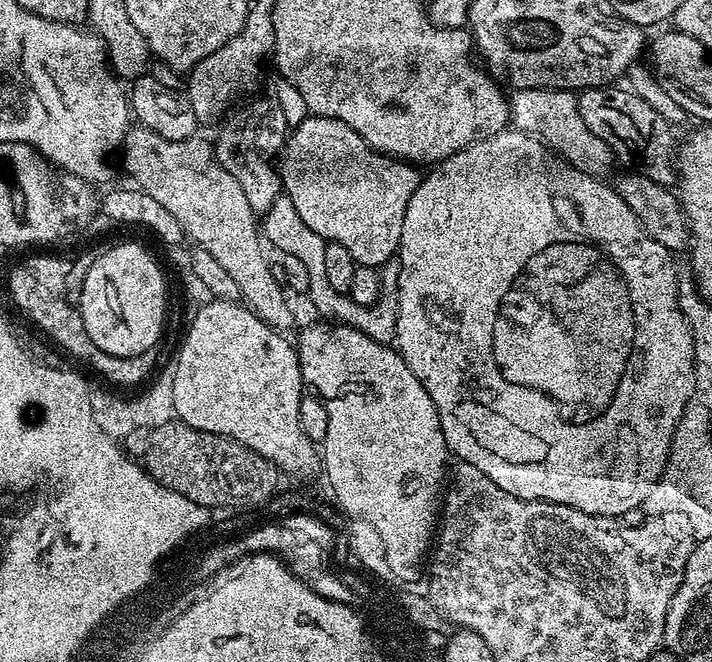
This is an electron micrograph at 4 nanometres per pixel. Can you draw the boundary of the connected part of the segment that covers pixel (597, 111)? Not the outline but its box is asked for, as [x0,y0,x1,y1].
[579,86,678,186]

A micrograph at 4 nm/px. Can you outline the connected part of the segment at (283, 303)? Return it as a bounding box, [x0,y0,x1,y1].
[122,127,292,334]

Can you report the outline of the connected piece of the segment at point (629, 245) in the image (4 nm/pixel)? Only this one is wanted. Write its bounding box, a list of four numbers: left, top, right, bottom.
[394,130,696,518]

